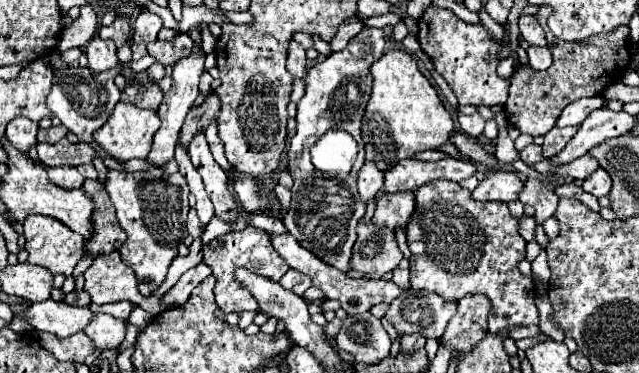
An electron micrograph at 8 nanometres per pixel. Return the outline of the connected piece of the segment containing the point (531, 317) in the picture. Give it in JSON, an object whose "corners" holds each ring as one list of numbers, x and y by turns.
{"corners":[[435,180,431,184,425,184,421,188,415,190,415,198,417,198,417,206,415,206,415,212,407,224,407,242,409,242,409,250,411,250,411,288,413,290,427,290,427,292,435,292,439,294,441,298,445,300,453,300,453,302,459,302,463,296,467,294,485,294,489,300,491,300,491,314,489,314,489,332,497,334,497,332,503,332,507,328,515,328,515,326,531,326,531,324,539,324,539,310,535,306,535,284,531,278,523,276,517,268,517,264,521,260,525,260,525,246,527,242,523,240,523,236,519,234,519,220,511,216,509,208,505,202,477,202,471,198,471,192,469,190,463,190,457,182,451,182,451,180]]}

